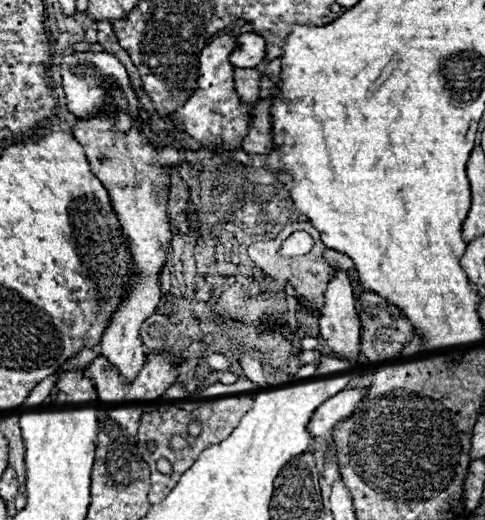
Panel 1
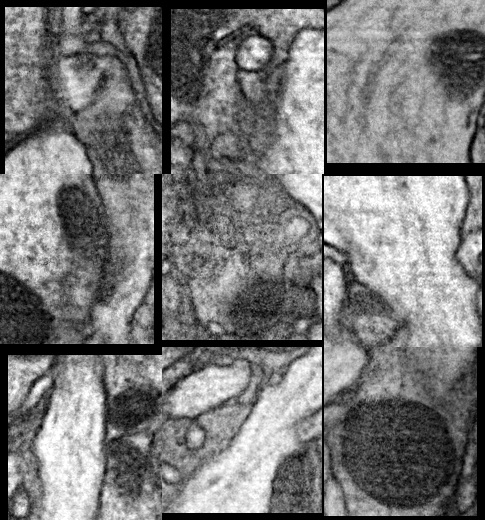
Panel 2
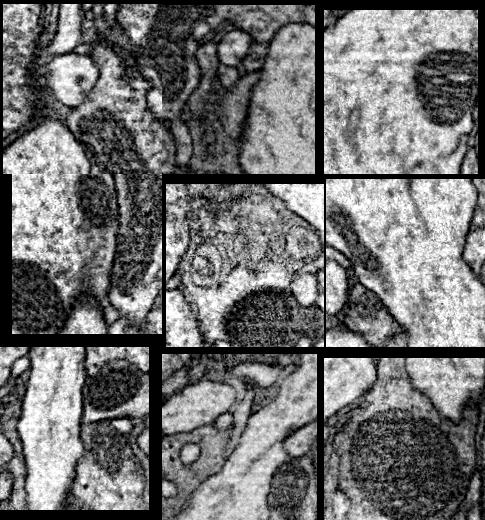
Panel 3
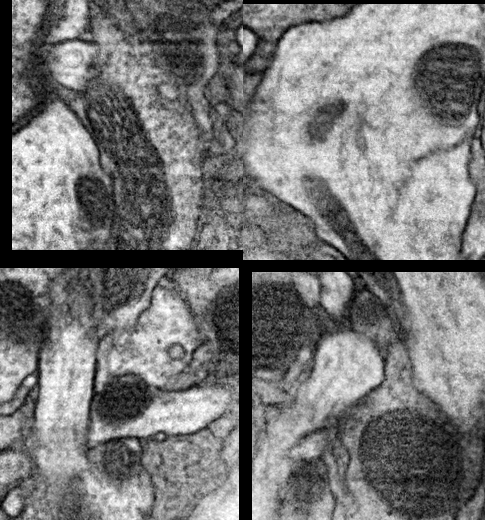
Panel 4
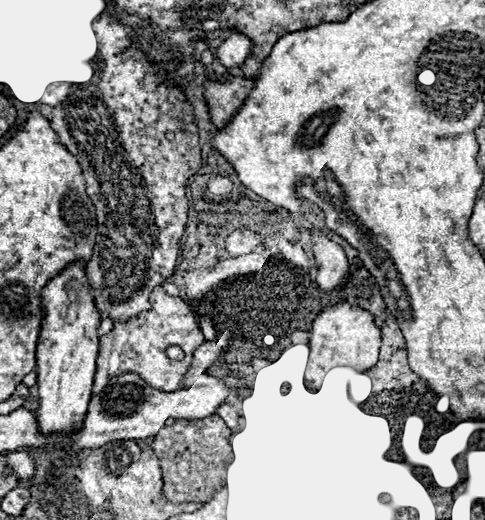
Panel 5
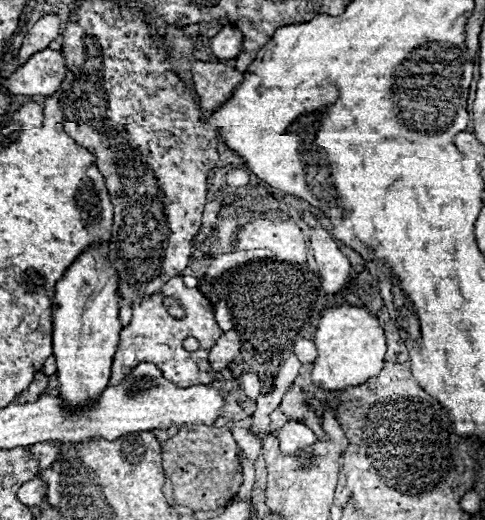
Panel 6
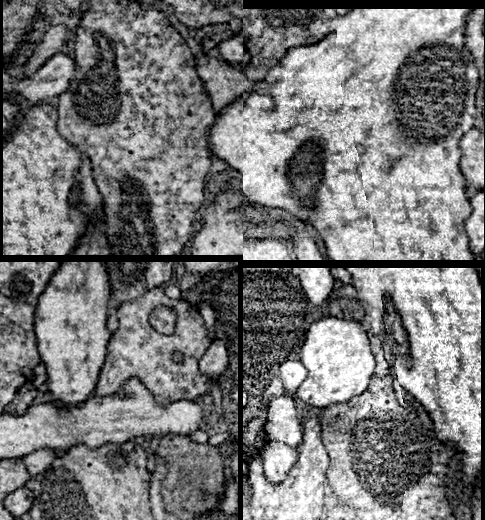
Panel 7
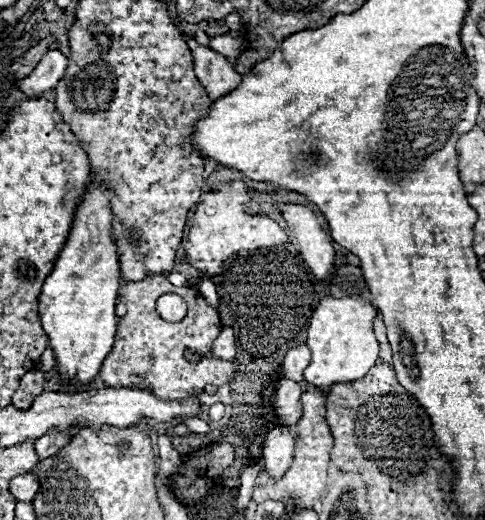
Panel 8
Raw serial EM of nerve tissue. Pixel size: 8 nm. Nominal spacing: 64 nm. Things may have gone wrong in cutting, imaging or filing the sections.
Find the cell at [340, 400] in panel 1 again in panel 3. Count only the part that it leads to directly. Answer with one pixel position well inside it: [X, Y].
[298, 444]

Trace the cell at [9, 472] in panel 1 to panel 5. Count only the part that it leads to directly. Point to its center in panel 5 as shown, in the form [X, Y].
[15, 504]

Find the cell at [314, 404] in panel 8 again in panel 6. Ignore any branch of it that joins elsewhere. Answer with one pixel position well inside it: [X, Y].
[301, 487]

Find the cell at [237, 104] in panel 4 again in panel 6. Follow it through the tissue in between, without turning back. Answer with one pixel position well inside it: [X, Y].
[215, 84]

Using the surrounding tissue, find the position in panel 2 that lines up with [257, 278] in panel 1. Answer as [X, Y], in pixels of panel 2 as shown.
[253, 262]

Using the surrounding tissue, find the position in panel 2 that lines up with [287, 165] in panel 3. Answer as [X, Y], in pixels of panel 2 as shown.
[305, 169]

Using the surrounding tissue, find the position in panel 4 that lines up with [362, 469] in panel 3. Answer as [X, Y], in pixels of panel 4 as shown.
[371, 470]

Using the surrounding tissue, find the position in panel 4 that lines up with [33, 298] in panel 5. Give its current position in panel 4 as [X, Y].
[34, 297]

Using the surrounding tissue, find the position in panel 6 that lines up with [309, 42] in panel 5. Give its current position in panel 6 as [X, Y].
[304, 34]

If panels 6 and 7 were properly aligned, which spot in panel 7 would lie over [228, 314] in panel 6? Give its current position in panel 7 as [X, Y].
[213, 326]

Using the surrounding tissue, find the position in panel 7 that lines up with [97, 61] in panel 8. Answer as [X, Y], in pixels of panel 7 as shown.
[100, 65]

